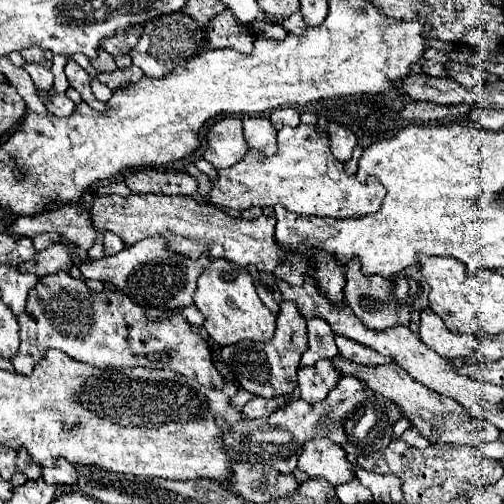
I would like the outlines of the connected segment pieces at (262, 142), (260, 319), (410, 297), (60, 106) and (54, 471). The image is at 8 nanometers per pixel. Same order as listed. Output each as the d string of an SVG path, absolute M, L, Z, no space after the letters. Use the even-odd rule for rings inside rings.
M244 117L244 135L246 135L246 141L252 149L258 149L262 155L272 155L276 151L276 129L274 125L270 123L268 117Z
M212 259L208 269L198 277L198 289L194 293L194 305L206 317L204 329L222 347L234 345L234 343L238 343L242 339L266 341L266 339L270 339L274 335L276 315L260 301L250 273L246 269L242 269L242 267L236 267L234 263L230 265L228 261ZM224 271L236 271L238 277L234 281L226 283L226 281L222 281Z
M352 259L346 267L346 285L344 285L344 301L352 309L352 313L368 327L370 331L384 331L394 325L408 325L410 315L414 311L422 311L428 307L428 281L420 275L416 265L406 267L404 271L384 279L378 275L364 277L360 271L360 261Z
M54 93L54 95L46 101L46 109L48 109L48 113L52 113L52 115L68 117L68 115L72 115L72 111L76 109L76 105L74 105L74 101L72 101L66 93Z
M58 459L56 467L44 467L44 481L48 485L76 485L78 471L66 459Z

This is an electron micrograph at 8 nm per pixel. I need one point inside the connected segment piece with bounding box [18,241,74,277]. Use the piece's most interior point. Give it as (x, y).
(56, 257)

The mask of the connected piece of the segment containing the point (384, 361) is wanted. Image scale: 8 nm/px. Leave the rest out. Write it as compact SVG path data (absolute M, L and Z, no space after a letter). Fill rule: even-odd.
M336 337L336 347L338 347L340 357L344 357L356 365L364 365L364 367L378 367L378 365L388 365L394 361L392 357L384 357L378 351L374 351L358 341L346 339L346 337Z

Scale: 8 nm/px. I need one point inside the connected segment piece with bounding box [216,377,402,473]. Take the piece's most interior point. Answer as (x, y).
(360, 420)

